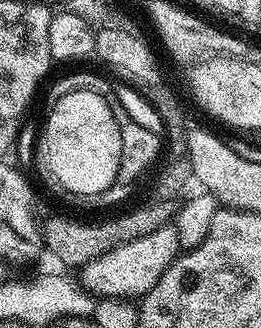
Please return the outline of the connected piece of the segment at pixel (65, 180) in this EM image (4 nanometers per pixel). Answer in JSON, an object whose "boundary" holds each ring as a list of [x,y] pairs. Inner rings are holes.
{"boundary":[[[67,92],[61,100],[55,101],[54,111],[46,118],[46,123],[42,126],[42,139],[38,142],[38,150],[42,153],[44,170],[55,177],[55,180],[63,185],[63,188],[72,193],[100,193],[104,192],[109,186],[118,182],[118,169],[120,168],[120,128],[116,128],[115,107],[109,106],[109,101],[104,100],[95,94],[83,94],[81,92]]]}

